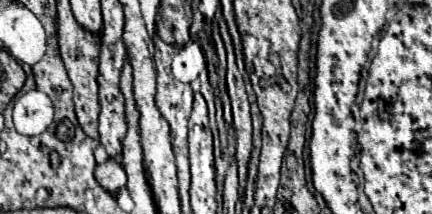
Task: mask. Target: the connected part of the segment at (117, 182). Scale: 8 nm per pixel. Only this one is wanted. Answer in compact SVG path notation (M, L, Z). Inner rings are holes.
M108 159L104 165L98 165L94 175L100 187L104 187L110 195L118 195L118 191L126 187L126 173L122 165L118 165L114 159Z

